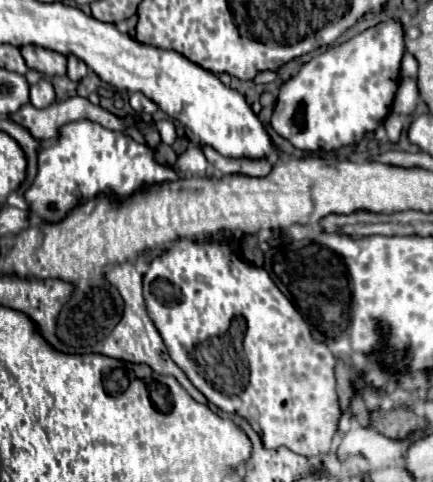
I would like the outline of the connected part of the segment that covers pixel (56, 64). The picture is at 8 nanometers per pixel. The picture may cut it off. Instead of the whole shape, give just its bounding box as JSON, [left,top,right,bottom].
[22,46,66,78]

